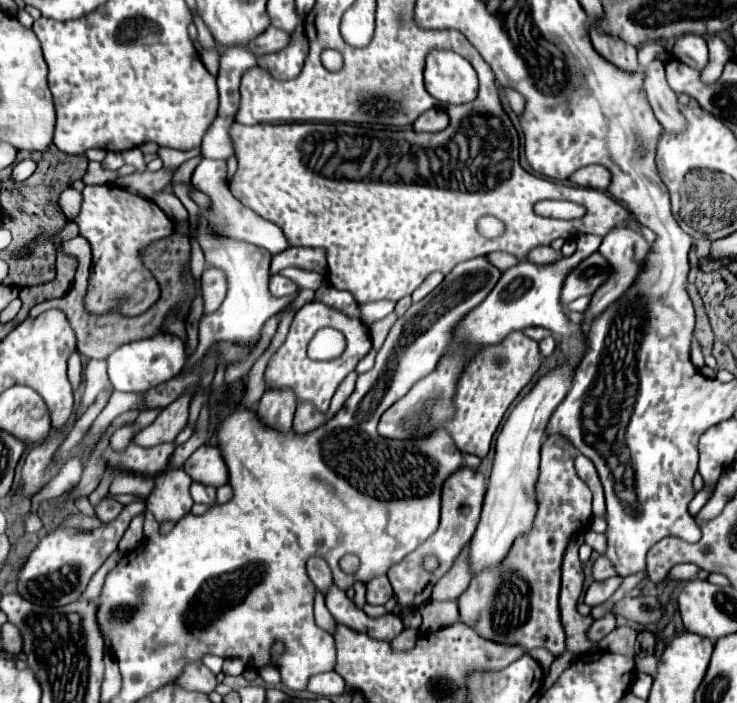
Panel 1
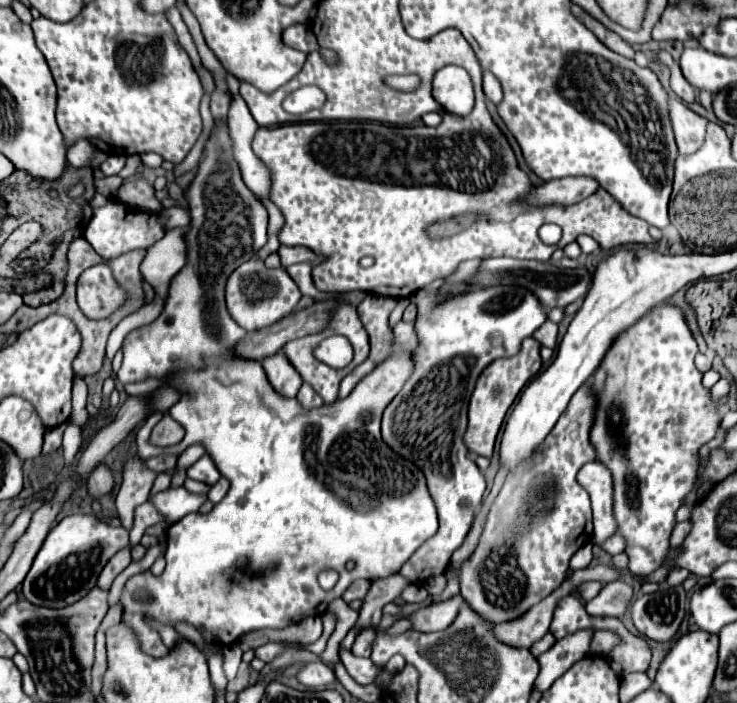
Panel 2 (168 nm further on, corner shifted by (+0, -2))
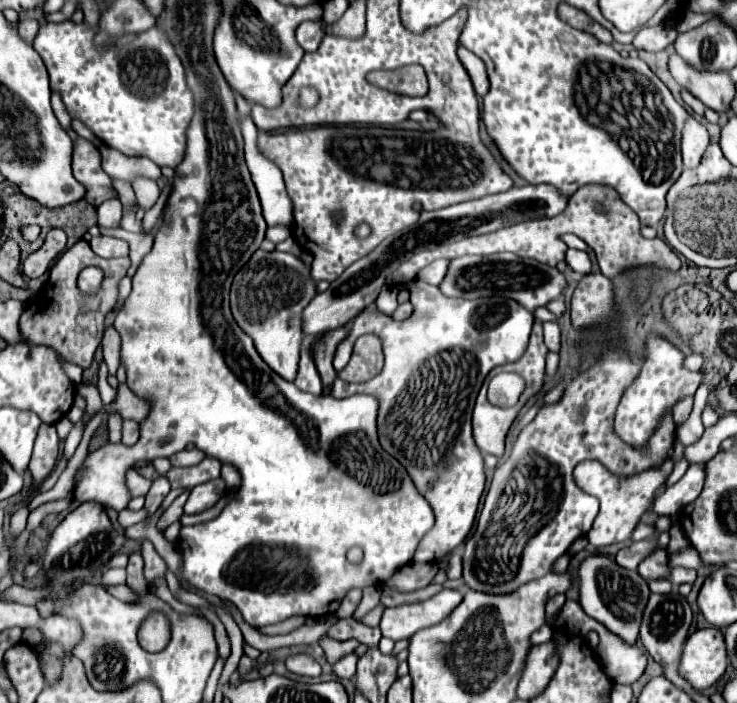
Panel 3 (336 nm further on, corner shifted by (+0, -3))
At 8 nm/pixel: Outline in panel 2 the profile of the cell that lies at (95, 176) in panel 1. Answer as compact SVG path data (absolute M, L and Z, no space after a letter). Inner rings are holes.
M77 141L75 147L71 149L67 161L73 167L89 167L91 159L93 159L93 153L95 153L95 147L89 141Z

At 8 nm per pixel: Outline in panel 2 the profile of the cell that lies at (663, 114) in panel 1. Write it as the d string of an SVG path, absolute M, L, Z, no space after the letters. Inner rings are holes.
M669 95L667 105L669 105L669 119L673 125L673 133L675 133L675 141L677 141L679 151L683 155L697 151L703 143L703 137L705 137L707 119L697 115L695 111L691 111L687 105L683 105L673 95Z

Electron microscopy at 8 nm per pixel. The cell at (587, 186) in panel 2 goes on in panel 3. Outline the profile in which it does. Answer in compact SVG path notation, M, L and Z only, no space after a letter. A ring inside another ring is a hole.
M541 184L541 186L523 186L523 188L509 188L507 192L483 196L477 200L467 200L459 202L441 210L433 212L423 212L421 218L407 226L405 230L385 238L373 252L363 256L361 260L353 262L331 286L317 294L311 304L303 312L303 332L305 334L321 334L329 332L335 328L345 326L349 320L353 320L361 310L371 306L375 298L379 296L381 288L387 284L387 278L393 270L397 270L405 260L409 260L413 254L421 250L431 250L433 244L447 244L447 242L457 242L467 236L477 236L477 234L489 234L505 226L513 226L525 220L533 218L545 218L545 216L557 216L563 212L567 206L567 198L563 198L553 186Z

